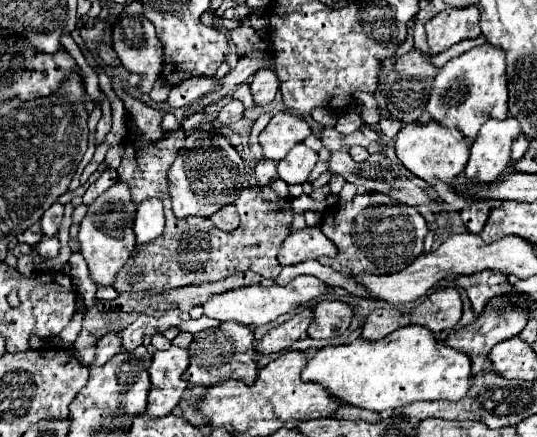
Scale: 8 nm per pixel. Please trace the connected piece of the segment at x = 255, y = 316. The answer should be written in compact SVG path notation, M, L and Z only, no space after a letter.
M297 276L285 288L283 286L269 286L269 288L247 286L247 288L235 288L235 290L223 292L223 294L213 294L203 304L203 310L205 310L205 316L215 318L219 322L233 320L233 322L239 322L239 324L245 324L245 326L263 326L263 324L273 322L281 314L293 312L299 304L307 304L307 302L311 302L315 298L321 298L329 292L331 292L331 288L325 286L319 278L315 278L315 276Z

